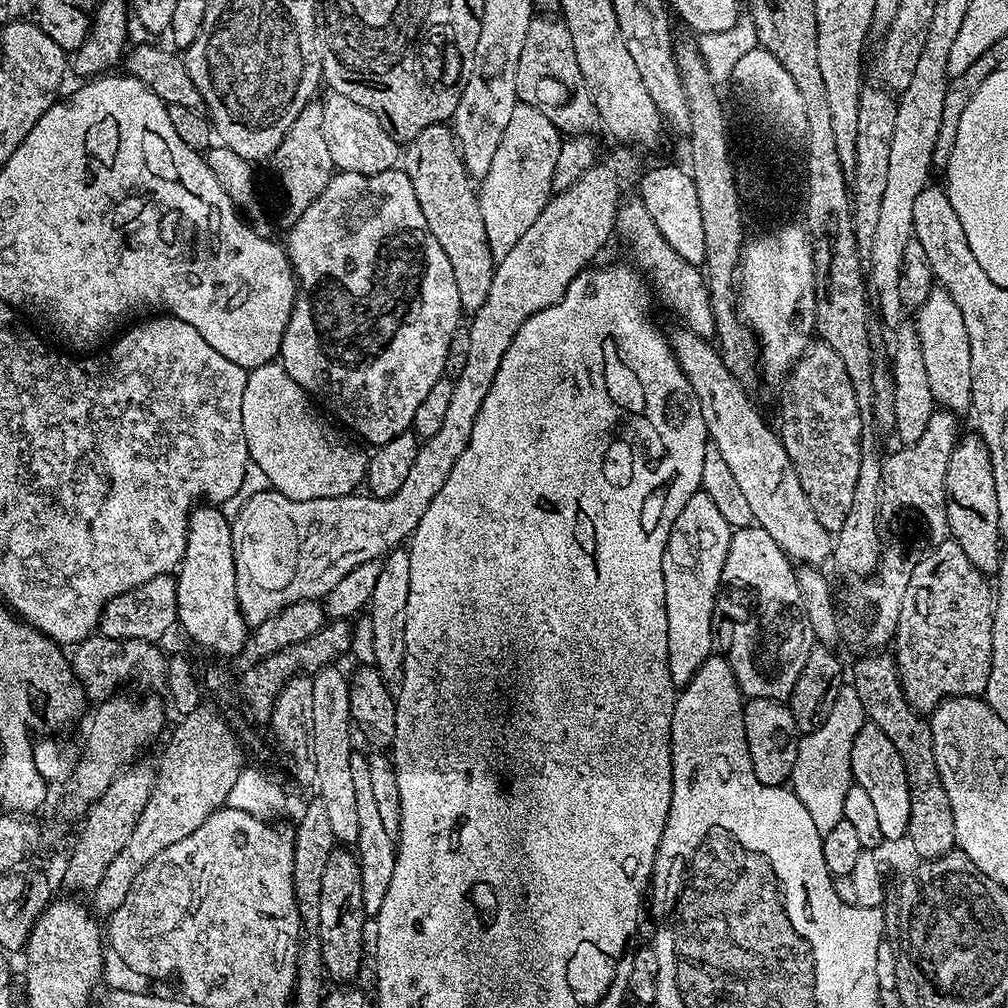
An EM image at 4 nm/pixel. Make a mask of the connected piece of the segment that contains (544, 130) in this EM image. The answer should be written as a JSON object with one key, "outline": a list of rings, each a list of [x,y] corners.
{"outline":[[[517,102],[514,114],[510,114],[510,126],[506,126],[506,134],[502,134],[502,142],[498,142],[494,162],[490,162],[490,170],[478,184],[482,222],[486,226],[492,257],[498,262],[510,254],[510,246],[530,230],[534,218],[542,214],[552,199],[554,165],[558,163],[561,143],[561,132],[546,114],[534,106]]]}

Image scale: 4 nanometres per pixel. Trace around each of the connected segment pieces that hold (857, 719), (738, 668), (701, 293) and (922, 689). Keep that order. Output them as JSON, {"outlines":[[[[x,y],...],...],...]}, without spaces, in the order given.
{"outlines":[[[[851,683],[835,689],[834,695],[828,706],[828,713],[824,721],[812,732],[807,733],[796,745],[796,761],[790,777],[790,787],[796,796],[806,806],[814,826],[818,826],[821,836],[830,834],[831,828],[838,826],[838,822],[844,818],[844,802],[846,790],[852,787],[852,767],[850,766],[850,746],[854,744],[854,738],[858,730],[866,723],[862,698],[858,698],[858,690]]],[[[753,526],[733,531],[726,560],[722,562],[712,631],[715,647],[730,666],[741,693],[753,700],[787,701],[796,681],[798,661],[806,648],[802,587],[792,568],[793,561],[766,530]]],[[[633,198],[625,199],[616,211],[615,235],[620,236],[624,248],[628,251],[627,259],[631,261],[637,272],[650,285],[653,293],[660,295],[660,300],[676,316],[681,316],[683,327],[689,328],[694,334],[705,338],[716,335],[716,323],[714,322],[714,310],[712,299],[708,296],[706,276],[697,265],[686,262],[671,248],[662,238],[662,230],[654,218],[650,218],[650,210],[646,210],[643,200]]],[[[945,538],[934,548],[912,565],[894,637],[894,659],[904,697],[921,714],[931,714],[942,701],[957,696],[983,697],[992,665],[993,589],[962,554],[956,540]]]]}

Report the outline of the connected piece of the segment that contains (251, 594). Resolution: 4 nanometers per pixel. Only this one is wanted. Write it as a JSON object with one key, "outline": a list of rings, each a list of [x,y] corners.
{"outline":[[[497,263],[494,282],[490,282],[490,294],[486,296],[486,302],[471,317],[472,325],[467,325],[466,328],[466,331],[470,334],[470,358],[466,358],[466,366],[462,369],[462,374],[458,374],[454,378],[452,393],[450,394],[450,406],[446,410],[446,419],[443,420],[442,427],[433,436],[427,437],[421,443],[418,450],[418,458],[414,458],[414,466],[410,466],[410,475],[406,478],[406,482],[402,482],[402,490],[398,490],[398,494],[390,494],[386,498],[377,498],[371,494],[363,494],[364,496],[353,494],[350,496],[339,496],[338,498],[291,500],[286,498],[281,492],[269,490],[254,494],[254,498],[250,498],[246,502],[246,506],[242,506],[242,510],[236,515],[236,519],[231,521],[232,549],[234,550],[236,597],[238,598],[240,612],[248,625],[255,626],[260,624],[266,618],[270,618],[276,612],[281,612],[286,606],[296,604],[300,600],[319,601],[321,598],[327,597],[328,592],[334,590],[334,586],[338,586],[338,582],[342,582],[342,578],[346,578],[346,574],[350,574],[350,570],[354,570],[354,566],[362,566],[362,562],[383,557],[391,552],[393,548],[401,547],[411,537],[412,531],[418,526],[418,522],[422,522],[422,514],[426,514],[426,506],[430,506],[430,502],[434,502],[434,494],[438,494],[438,490],[442,490],[442,486],[446,486],[446,478],[450,478],[450,470],[454,470],[454,462],[458,462],[458,458],[462,458],[462,450],[466,450],[466,446],[470,442],[470,434],[474,434],[474,422],[478,418],[478,410],[482,410],[482,402],[486,400],[486,394],[490,394],[490,386],[494,382],[494,374],[498,374],[498,366],[502,362],[506,350],[510,350],[510,342],[514,342],[518,330],[530,317],[542,310],[546,310],[549,306],[559,301],[558,292],[554,290],[554,286],[530,286],[532,278],[528,274],[518,276],[518,274],[514,274],[514,270],[516,268],[503,268],[502,265]]]}

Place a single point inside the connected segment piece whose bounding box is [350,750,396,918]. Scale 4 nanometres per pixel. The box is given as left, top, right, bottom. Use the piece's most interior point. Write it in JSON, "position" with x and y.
{"position":[376,850]}

